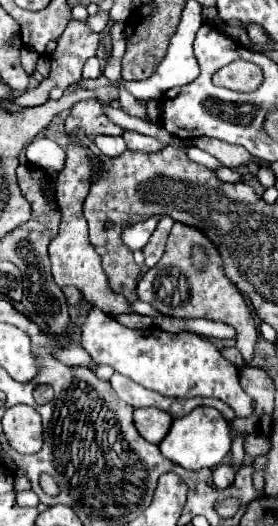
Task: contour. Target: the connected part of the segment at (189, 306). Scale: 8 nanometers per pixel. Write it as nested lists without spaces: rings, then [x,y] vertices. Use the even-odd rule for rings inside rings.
[[[175,224],[171,230],[171,236],[167,240],[167,248],[163,258],[157,262],[155,268],[147,270],[145,276],[137,282],[137,298],[151,304],[157,312],[163,312],[167,316],[175,318],[207,318],[225,322],[235,328],[237,332],[237,348],[243,354],[245,364],[253,358],[253,348],[257,340],[257,328],[251,318],[251,312],[245,304],[245,298],[239,294],[239,290],[225,278],[225,272],[221,268],[221,256],[213,248],[213,244],[195,228],[187,228],[185,224]],[[203,246],[209,256],[209,264],[203,270],[195,270],[191,262],[191,248]]]

